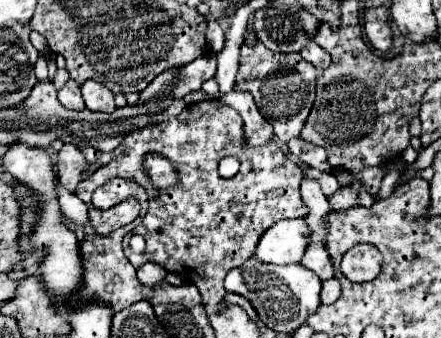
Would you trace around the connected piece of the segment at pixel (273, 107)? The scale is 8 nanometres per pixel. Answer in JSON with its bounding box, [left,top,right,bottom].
[235,40,317,142]

